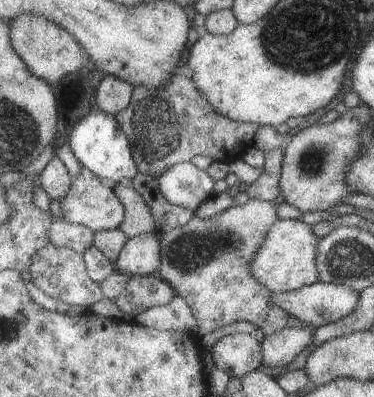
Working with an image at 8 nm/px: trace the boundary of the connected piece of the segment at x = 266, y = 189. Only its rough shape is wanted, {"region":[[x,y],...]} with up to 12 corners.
{"region":[[285,146],[265,153],[262,174],[247,188],[250,198],[275,202],[282,195]]}

